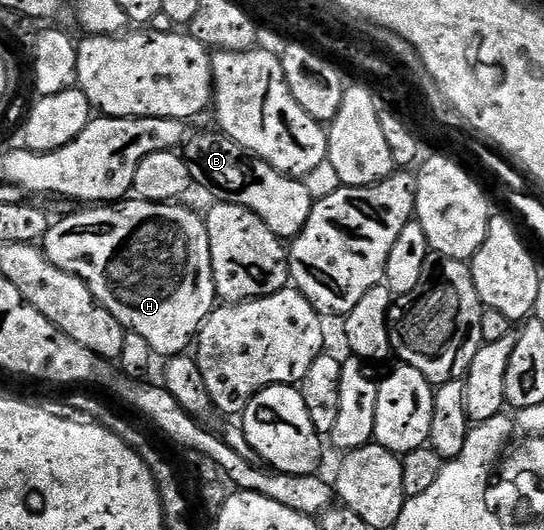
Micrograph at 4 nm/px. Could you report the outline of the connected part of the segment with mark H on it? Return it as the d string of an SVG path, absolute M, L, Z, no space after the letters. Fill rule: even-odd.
M123 199L117 203L103 203L97 207L82 207L79 213L70 213L63 221L55 220L50 226L50 230L41 237L40 248L43 253L60 271L68 271L68 275L76 275L92 291L92 295L102 304L105 309L120 322L122 328L135 333L144 335L145 341L152 347L152 351L162 359L175 357L178 354L185 354L191 348L192 342L202 332L203 325L209 319L210 314L216 308L216 283L212 275L212 251L208 243L208 227L203 214L193 213L186 206L186 203L171 203L161 205L151 201L139 201L137 199Z

